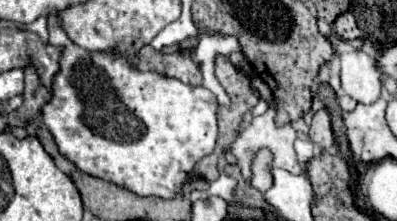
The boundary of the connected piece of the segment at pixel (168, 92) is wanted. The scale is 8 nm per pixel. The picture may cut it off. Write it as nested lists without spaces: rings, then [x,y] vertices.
[[[50,16],[48,18],[48,30],[50,30],[50,38],[48,38],[48,44],[52,46],[58,46],[62,48],[62,54],[60,54],[60,70],[56,72],[54,76],[54,82],[52,82],[52,98],[42,106],[42,122],[48,126],[48,130],[52,132],[56,144],[58,144],[58,150],[64,158],[68,158],[78,170],[94,176],[94,178],[100,178],[100,180],[106,180],[106,182],[112,182],[112,184],[118,184],[138,196],[158,196],[158,198],[174,198],[184,182],[188,180],[188,176],[192,174],[192,168],[198,160],[202,160],[204,156],[208,156],[214,146],[216,146],[216,138],[218,138],[218,126],[216,126],[216,108],[218,108],[218,102],[216,102],[216,96],[206,90],[204,86],[188,86],[176,78],[168,78],[168,76],[162,76],[158,72],[142,72],[138,70],[134,64],[128,62],[128,58],[120,52],[88,52],[84,48],[80,48],[78,44],[74,44],[66,32],[58,26],[56,18]]]

